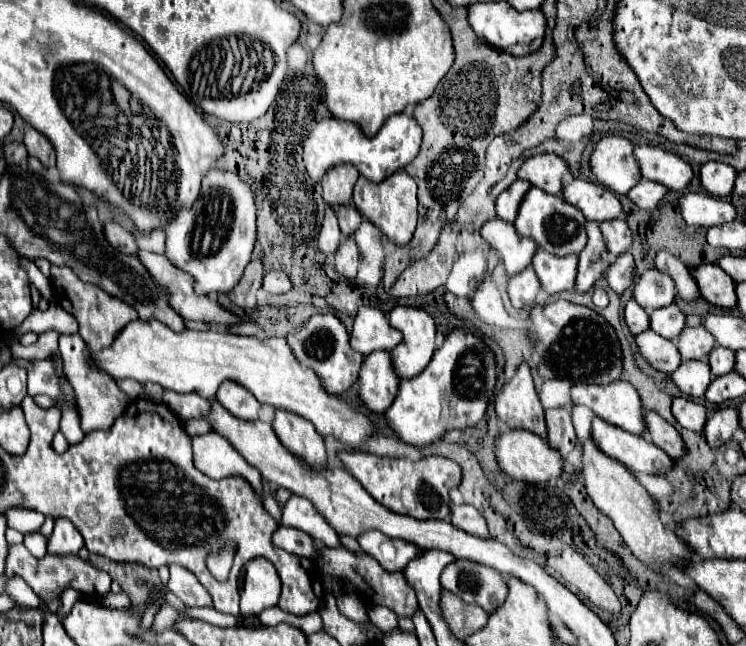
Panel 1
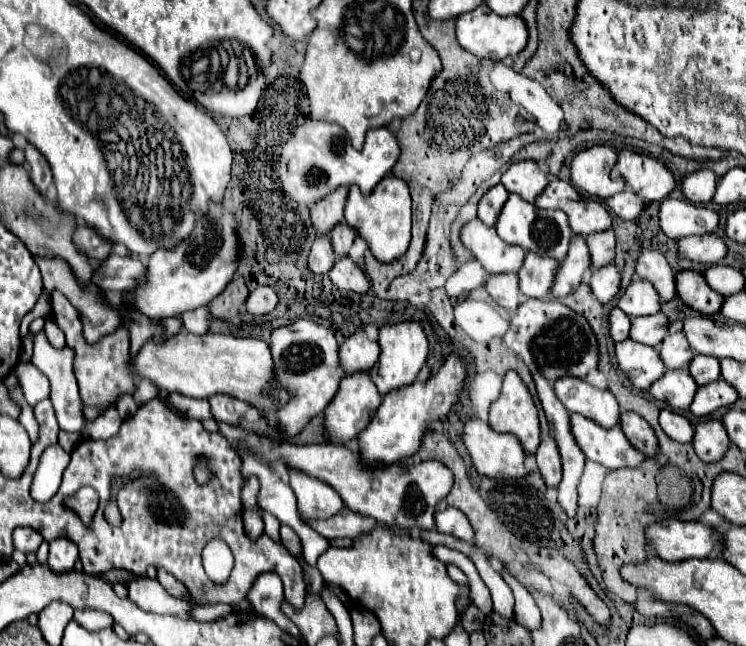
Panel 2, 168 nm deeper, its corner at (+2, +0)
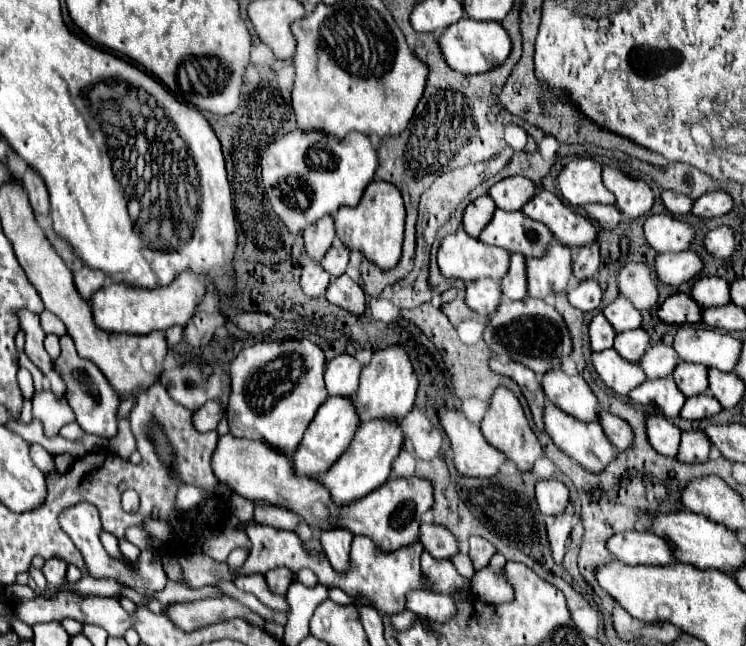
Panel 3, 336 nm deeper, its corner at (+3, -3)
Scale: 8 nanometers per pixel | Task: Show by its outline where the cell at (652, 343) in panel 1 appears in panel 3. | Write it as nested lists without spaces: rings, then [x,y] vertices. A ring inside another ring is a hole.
[[[614,348],[594,352],[592,364],[598,372],[598,376],[604,380],[608,388],[612,388],[616,394],[626,396],[630,390],[634,390],[638,384],[646,382],[646,374],[642,372],[640,364],[628,364],[628,360],[622,360]]]

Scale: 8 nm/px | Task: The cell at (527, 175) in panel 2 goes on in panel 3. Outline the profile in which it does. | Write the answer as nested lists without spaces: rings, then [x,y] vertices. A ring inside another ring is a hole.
[[[508,176],[496,182],[488,194],[492,196],[498,208],[520,210],[526,202],[534,198],[536,184],[532,180],[526,180],[524,176]]]

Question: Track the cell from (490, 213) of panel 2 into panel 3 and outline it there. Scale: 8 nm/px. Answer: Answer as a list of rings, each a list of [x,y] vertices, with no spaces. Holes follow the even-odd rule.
[[[488,194],[476,198],[474,202],[468,204],[468,208],[466,208],[466,212],[464,212],[464,220],[462,220],[464,230],[466,230],[470,236],[478,238],[480,232],[486,228],[486,224],[492,220],[494,210],[496,210],[496,204],[494,204],[494,200],[490,200]]]

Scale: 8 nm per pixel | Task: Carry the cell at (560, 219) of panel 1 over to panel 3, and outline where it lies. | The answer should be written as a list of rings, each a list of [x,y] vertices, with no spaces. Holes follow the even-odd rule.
[[[496,210],[490,224],[482,230],[480,240],[484,244],[506,248],[508,252],[520,252],[526,258],[540,258],[548,252],[554,234],[546,224],[528,218],[522,212]]]

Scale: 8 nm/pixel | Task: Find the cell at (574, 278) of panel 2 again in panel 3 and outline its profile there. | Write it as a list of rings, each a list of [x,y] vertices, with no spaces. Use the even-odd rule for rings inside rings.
[[[552,242],[548,254],[526,260],[528,296],[546,298],[548,294],[564,292],[572,278],[572,250]]]

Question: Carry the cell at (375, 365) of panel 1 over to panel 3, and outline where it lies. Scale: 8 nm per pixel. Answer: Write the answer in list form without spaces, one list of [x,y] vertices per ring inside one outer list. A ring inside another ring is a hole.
[[[330,396],[316,412],[312,424],[308,426],[302,442],[298,444],[296,452],[292,454],[292,462],[294,462],[294,470],[296,474],[306,474],[306,476],[320,476],[324,472],[330,470],[330,466],[334,464],[334,460],[338,460],[338,456],[342,456],[342,452],[346,452],[350,440],[354,438],[354,432],[358,430],[358,412],[354,412],[354,404],[352,398],[344,398],[344,396]]]

